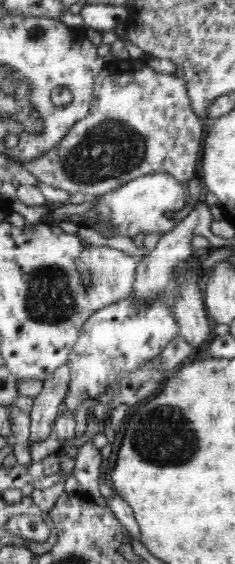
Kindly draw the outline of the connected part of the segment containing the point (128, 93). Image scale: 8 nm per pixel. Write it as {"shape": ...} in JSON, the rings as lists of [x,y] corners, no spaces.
{"shape":[[[146,66],[142,67],[142,69],[136,69],[136,71],[130,71],[130,73],[112,73],[112,75],[110,75],[110,71],[106,71],[106,68],[104,68],[95,79],[93,100],[88,115],[85,115],[82,119],[74,123],[68,130],[68,133],[58,142],[58,145],[53,147],[50,151],[27,162],[17,160],[16,162],[20,162],[22,167],[25,167],[36,179],[42,181],[42,183],[47,183],[58,189],[64,189],[64,191],[68,191],[70,194],[84,193],[88,198],[112,191],[114,188],[123,186],[125,183],[137,177],[156,174],[158,172],[173,175],[180,183],[183,183],[192,180],[193,177],[196,176],[198,151],[200,151],[200,147],[203,146],[203,139],[205,138],[207,126],[208,125],[202,124],[200,116],[196,115],[196,112],[192,110],[192,104],[187,94],[186,82],[182,78],[176,77],[174,73],[156,73],[154,69]]]}

